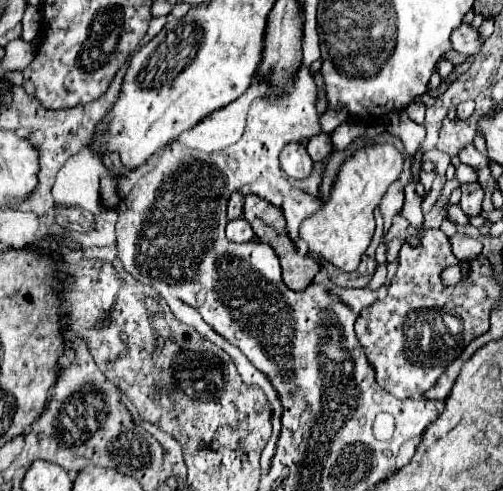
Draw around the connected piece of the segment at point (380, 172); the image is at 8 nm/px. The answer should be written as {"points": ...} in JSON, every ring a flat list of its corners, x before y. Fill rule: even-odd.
{"points":[[372,144,348,158,338,172,330,200,300,226,300,236,308,242,310,252,324,256,340,270,356,270,374,234,374,208,380,204,388,186,400,176,402,164,404,154,392,144]]}

